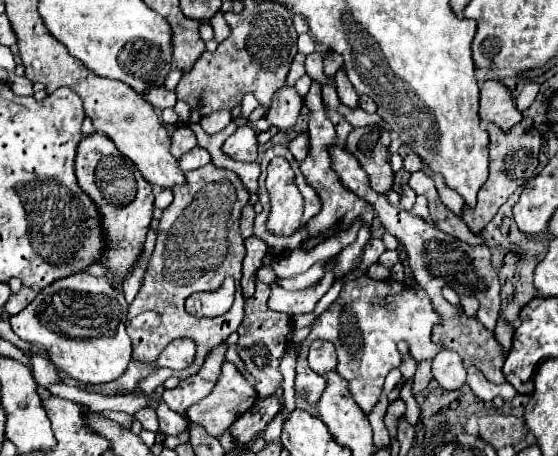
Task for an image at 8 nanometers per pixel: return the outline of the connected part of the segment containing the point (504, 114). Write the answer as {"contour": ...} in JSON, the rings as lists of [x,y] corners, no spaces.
{"contour":[[[483,81],[481,83],[481,107],[479,117],[491,121],[503,131],[515,127],[523,115],[517,111],[509,89],[501,81]]]}

